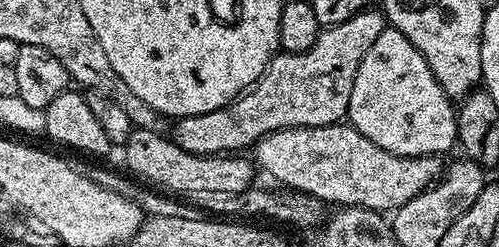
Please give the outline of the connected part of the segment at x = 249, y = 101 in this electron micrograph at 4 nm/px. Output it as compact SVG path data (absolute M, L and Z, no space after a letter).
M367 21L349 23L344 27L328 31L320 30L317 41L313 41L313 45L305 53L283 51L272 55L271 60L267 62L267 68L263 71L263 76L227 107L206 111L200 115L187 115L184 119L175 119L173 123L175 128L169 131L170 138L175 140L175 144L180 149L194 155L225 155L246 152L243 150L246 147L247 150L254 148L255 142L261 137L281 129L324 127L330 123L338 123L346 116L349 93L359 63L374 40L375 32L372 24L367 24Z

